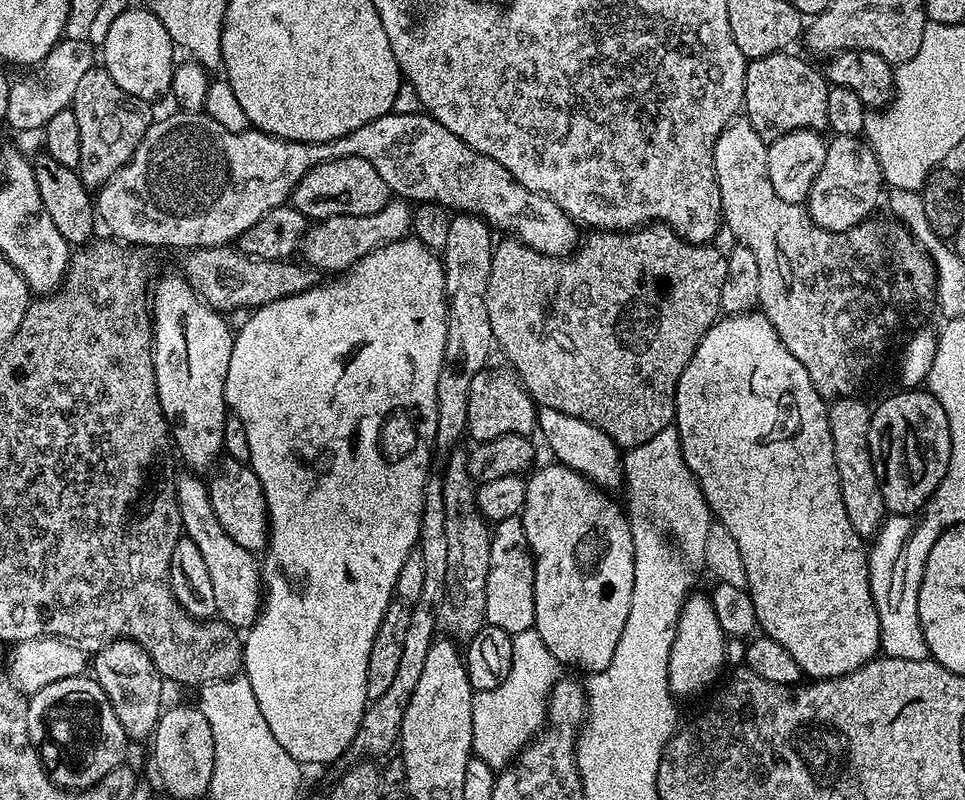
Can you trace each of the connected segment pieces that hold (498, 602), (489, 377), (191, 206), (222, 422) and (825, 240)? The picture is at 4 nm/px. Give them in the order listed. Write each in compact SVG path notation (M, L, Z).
M520 516L497 520L491 533L490 574L486 578L485 621L513 634L530 630L536 622L534 614L536 557L532 555L532 548L526 542L524 521Z
M495 366L483 368L481 372L474 374L474 382L470 382L470 414L468 415L467 435L473 436L473 441L476 442L502 438L502 434L510 434L511 432L517 432L520 436L528 436L537 431L537 411L536 401L520 383L515 371L509 370L507 372L506 369L495 368Z
M175 110L169 116L164 116L157 119L146 130L146 134L142 138L142 142L138 142L138 150L134 150L134 154L130 158L130 162L126 166L122 166L122 170L118 170L118 174L114 174L108 181L101 186L95 193L94 207L101 225L104 224L113 232L111 235L117 241L123 242L128 246L141 246L145 244L148 248L184 248L183 250L191 250L194 248L218 248L221 246L231 245L233 242L239 241L240 235L246 230L250 230L250 226L254 226L254 222L258 222L258 218L262 218L262 214L266 214L270 210L279 208L289 203L292 189L296 187L296 183L307 174L311 168L318 166L322 162L330 162L338 158L366 158L366 162L370 162L370 166L374 166L374 170L378 170L378 175L382 177L382 182L386 182L389 193L393 197L399 198L405 202L431 202L443 206L452 203L456 210L464 214L483 217L487 220L493 229L501 228L504 234L511 234L521 244L530 246L534 250L538 250L544 256L567 256L578 248L578 241L581 239L582 232L578 227L577 221L568 216L562 210L562 206L558 206L550 198L546 198L542 194L538 194L534 190L526 190L526 186L522 186L522 182L518 182L510 174L510 170L503 168L498 162L494 162L494 158L483 156L480 152L469 146L466 142L462 142L462 138L458 138L454 134L450 134L450 130L446 130L446 126L442 126L434 119L433 116L421 114L420 112L411 112L410 114L402 114L401 112L389 112L388 115L378 118L374 122L366 122L366 126L358 126L358 130L354 130L350 134L346 134L342 138L334 138L325 144L307 144L306 142L294 142L293 140L283 140L277 136L271 136L265 132L257 132L249 130L246 132L231 132L226 130L226 126L218 126L218 122L214 122L214 118L210 118L207 112L201 110L199 112L185 112L183 110Z
M176 274L176 276L164 276L160 281L153 283L150 288L150 311L152 313L152 361L154 362L154 374L156 375L156 389L158 390L158 402L162 406L164 416L168 420L168 427L172 437L172 443L175 451L185 460L187 467L193 473L203 473L203 468L211 469L213 465L221 459L224 452L224 431L226 430L226 422L230 415L228 404L224 400L226 394L226 370L230 370L230 354L232 353L232 342L234 339L234 332L228 326L227 319L216 309L211 308L209 304L204 301L201 296L195 292L194 289L184 279L183 275Z
M737 118L722 130L722 134L714 146L714 170L720 191L720 210L723 223L733 230L739 243L746 245L754 253L754 259L758 262L759 311L763 312L766 318L770 318L770 326L774 326L774 330L778 330L786 350L790 350L790 354L794 354L794 358L798 358L798 362L802 362L802 366L806 366L806 374L810 374L810 382L814 382L814 390L818 390L820 396L825 398L856 396L859 393L860 383L871 374L872 367L879 362L880 355L883 354L884 347L888 344L888 339L899 330L900 319L907 312L912 312L915 308L922 307L923 304L931 305L933 303L936 290L934 262L911 233L899 223L872 224L873 222L865 222L855 224L853 228L845 232L831 232L813 222L812 216L804 204L791 204L785 202L783 198L778 198L777 192L774 191L774 185L770 182L768 144L756 133L754 126L746 118Z

